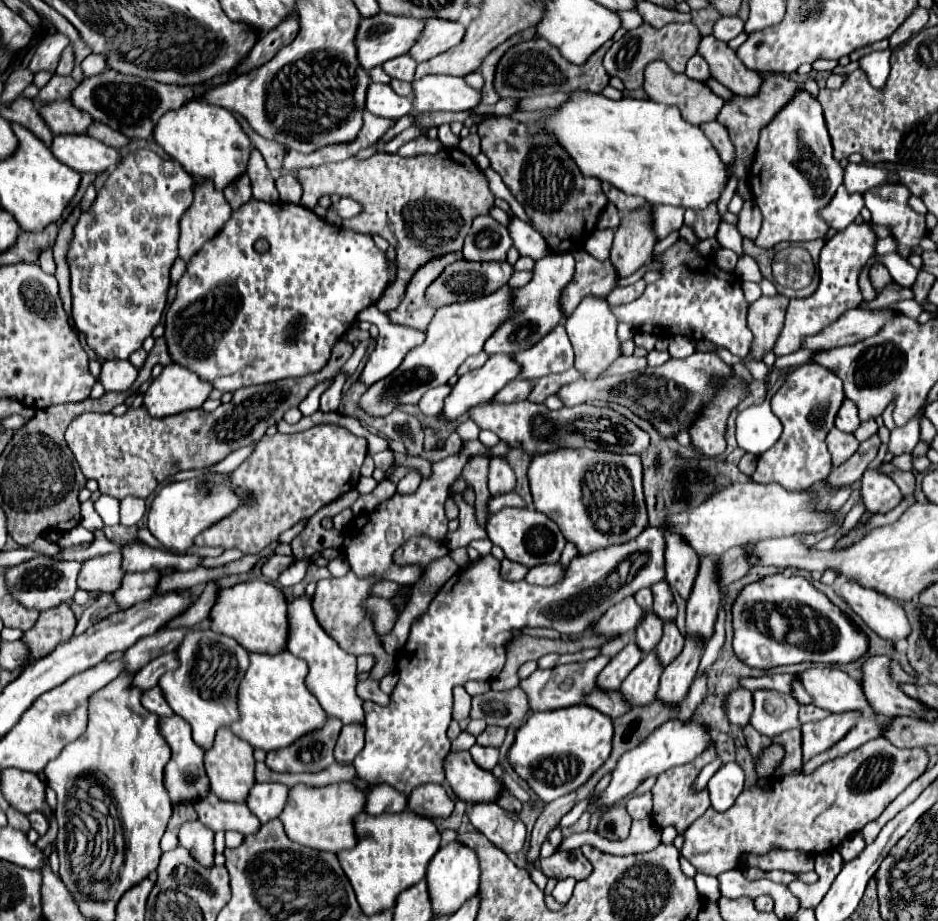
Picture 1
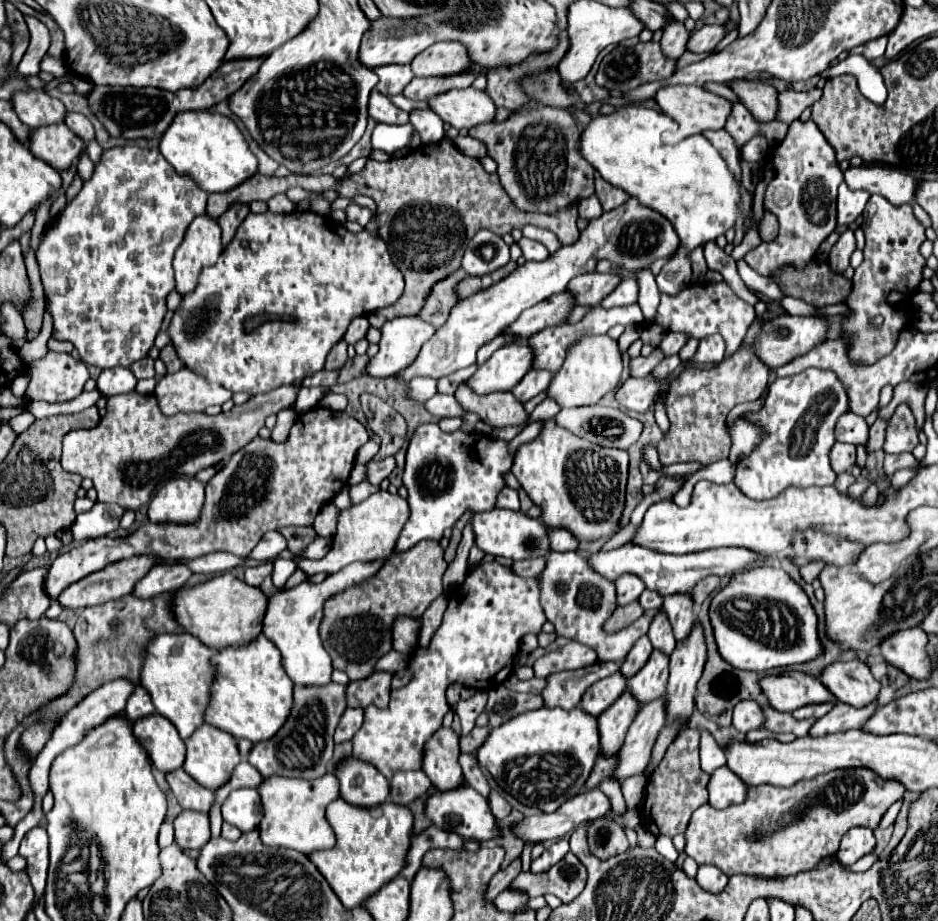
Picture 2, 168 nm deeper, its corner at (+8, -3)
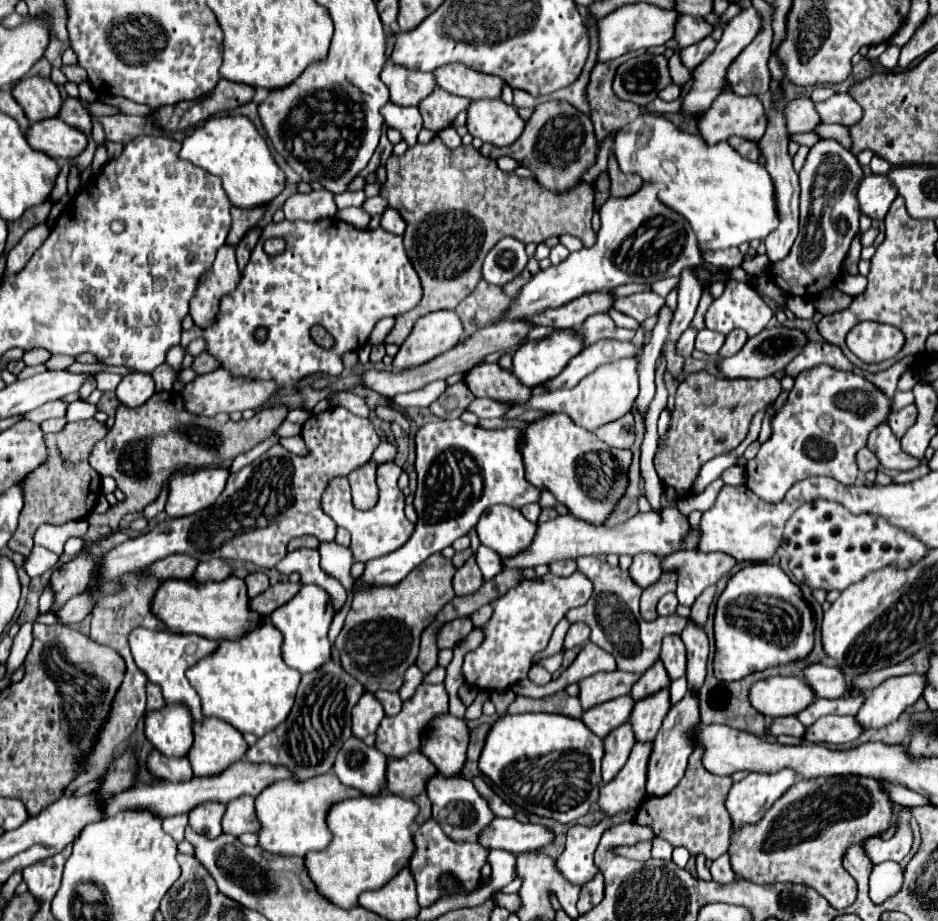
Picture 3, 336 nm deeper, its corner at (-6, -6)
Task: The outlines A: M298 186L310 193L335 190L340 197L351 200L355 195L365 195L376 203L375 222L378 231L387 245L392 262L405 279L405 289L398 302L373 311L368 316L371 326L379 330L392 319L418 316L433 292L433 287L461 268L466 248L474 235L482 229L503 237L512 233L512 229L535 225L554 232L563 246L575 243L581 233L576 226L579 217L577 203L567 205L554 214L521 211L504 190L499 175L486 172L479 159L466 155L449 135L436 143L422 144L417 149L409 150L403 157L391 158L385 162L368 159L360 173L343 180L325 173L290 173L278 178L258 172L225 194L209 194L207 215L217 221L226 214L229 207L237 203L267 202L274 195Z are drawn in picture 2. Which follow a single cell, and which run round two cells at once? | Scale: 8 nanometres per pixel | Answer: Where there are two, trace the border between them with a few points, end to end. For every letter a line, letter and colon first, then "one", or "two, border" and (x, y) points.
A: one

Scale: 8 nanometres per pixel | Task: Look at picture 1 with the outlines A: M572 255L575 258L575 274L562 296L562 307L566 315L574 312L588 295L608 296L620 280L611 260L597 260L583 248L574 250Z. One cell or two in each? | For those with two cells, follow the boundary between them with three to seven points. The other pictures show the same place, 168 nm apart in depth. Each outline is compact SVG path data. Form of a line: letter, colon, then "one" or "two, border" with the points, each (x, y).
A: one

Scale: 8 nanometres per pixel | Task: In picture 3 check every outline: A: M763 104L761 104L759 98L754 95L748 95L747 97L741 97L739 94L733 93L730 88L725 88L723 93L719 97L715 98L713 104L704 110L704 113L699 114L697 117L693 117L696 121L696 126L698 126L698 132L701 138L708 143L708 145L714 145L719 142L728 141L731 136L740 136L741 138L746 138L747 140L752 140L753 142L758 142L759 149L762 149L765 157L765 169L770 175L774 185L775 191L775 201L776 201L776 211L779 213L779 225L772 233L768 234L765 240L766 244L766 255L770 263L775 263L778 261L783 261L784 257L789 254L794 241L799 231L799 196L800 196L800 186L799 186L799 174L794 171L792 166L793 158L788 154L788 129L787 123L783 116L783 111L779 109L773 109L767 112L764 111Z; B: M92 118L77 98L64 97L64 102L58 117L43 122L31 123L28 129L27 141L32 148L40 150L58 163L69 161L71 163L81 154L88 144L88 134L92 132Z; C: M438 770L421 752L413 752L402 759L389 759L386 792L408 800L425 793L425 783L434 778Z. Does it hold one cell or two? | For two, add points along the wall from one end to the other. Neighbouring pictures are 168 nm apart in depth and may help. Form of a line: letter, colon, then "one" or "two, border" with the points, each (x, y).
A: two, border (766, 114), (764, 133), (757, 141)
B: two, border (58, 116), (61, 120), (77, 127), (86, 135)
C: one

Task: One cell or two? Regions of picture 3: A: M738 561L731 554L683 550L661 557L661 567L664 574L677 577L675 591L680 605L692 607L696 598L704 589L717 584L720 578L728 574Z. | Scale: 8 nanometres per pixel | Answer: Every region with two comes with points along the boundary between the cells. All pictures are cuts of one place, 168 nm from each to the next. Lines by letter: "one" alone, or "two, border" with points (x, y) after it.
A: one

